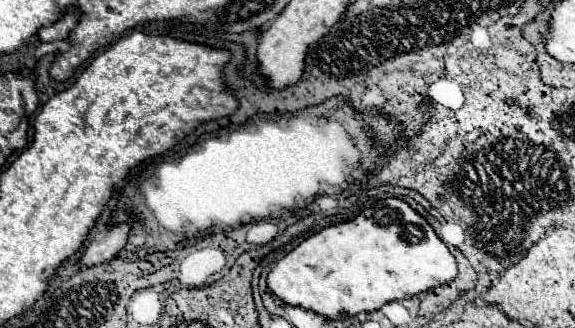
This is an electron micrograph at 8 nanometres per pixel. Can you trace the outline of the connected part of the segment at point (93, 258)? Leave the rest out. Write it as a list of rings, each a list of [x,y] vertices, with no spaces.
[[[117,223],[105,231],[97,233],[95,239],[85,249],[85,255],[79,261],[87,267],[93,267],[93,265],[99,265],[103,261],[113,259],[123,249],[123,245],[127,243],[129,231],[131,231],[129,223]]]

